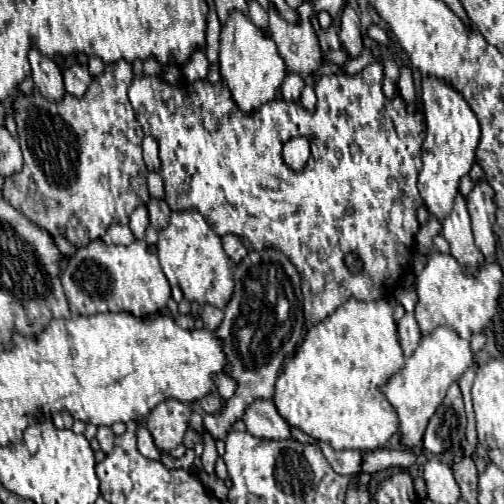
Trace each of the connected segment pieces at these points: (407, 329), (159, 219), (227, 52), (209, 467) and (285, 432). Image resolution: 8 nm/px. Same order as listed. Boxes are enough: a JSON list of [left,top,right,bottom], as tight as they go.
[[398,313,422,357],[148,197,170,229],[220,11,286,111],[202,429,218,473],[242,399,290,439]]

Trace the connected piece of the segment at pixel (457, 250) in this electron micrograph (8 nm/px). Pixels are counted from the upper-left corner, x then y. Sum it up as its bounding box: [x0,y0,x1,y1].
[442,193,484,267]

